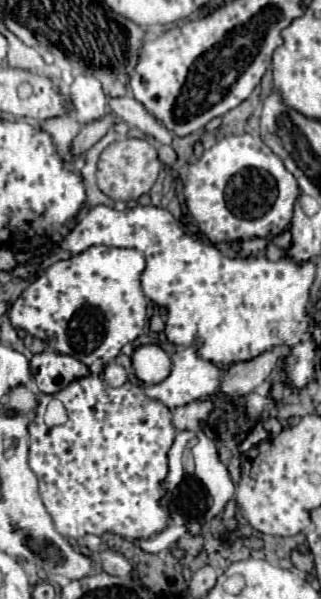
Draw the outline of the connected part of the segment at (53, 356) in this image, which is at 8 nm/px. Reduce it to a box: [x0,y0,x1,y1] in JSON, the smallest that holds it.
[31,350,89,394]

